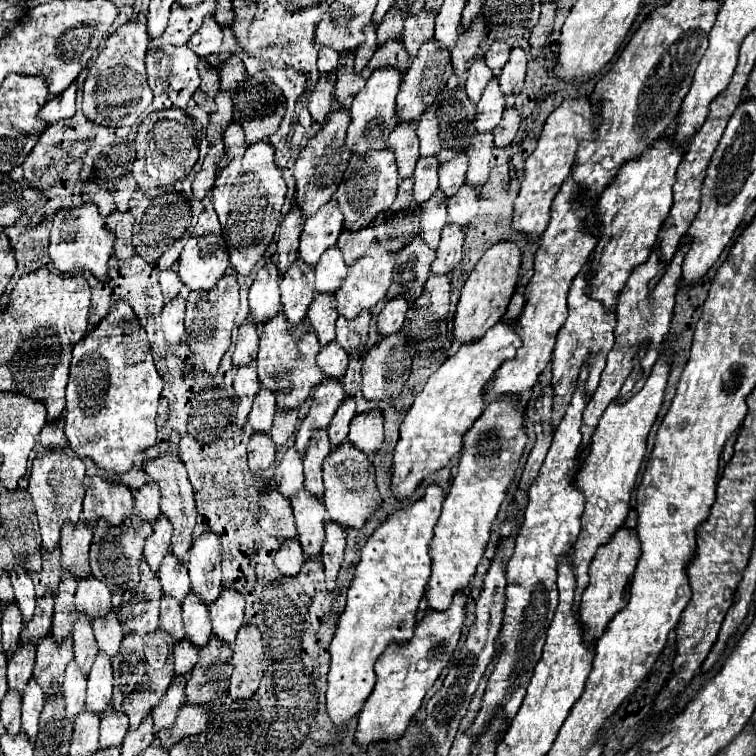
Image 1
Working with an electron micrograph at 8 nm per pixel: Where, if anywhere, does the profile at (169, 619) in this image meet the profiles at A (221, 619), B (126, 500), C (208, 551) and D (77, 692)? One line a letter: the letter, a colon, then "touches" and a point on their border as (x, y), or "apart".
A: apart
B: apart
C: apart
D: apart

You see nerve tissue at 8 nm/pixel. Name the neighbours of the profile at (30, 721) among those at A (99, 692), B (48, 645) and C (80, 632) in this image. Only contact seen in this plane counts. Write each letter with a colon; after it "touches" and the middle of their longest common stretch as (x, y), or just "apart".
A: apart
B: touches (40, 685)
C: apart

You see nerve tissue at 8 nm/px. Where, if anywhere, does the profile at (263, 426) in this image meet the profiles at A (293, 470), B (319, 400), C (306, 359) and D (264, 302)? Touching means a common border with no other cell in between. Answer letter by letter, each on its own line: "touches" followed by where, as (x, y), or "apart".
A: apart
B: apart
C: touches (272, 393)
D: apart

